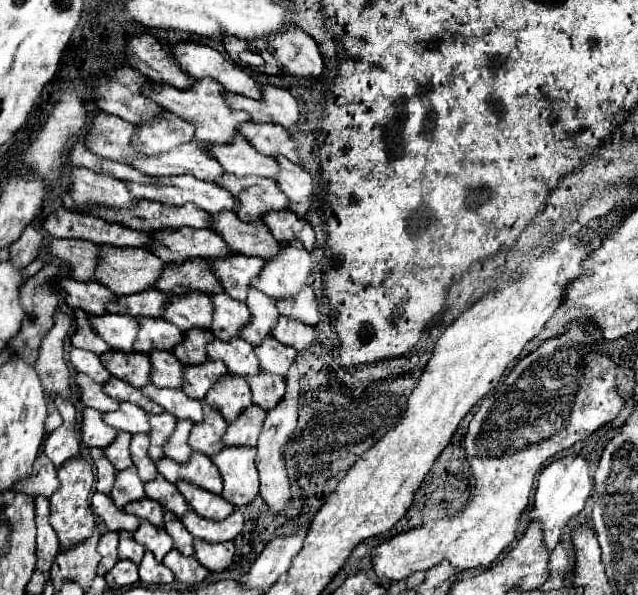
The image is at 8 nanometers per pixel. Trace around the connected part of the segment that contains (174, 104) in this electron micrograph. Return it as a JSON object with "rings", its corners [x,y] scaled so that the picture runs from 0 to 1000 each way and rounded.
{"rings":[[[331,131],[306,134],[299,151],[277,151],[262,141],[243,141],[243,151],[237,151],[237,165],[249,171],[249,178],[262,178],[265,188],[277,192],[290,205],[299,205],[306,212],[306,232],[312,239],[356,239],[368,222],[371,212],[384,202],[390,202],[390,192],[368,188],[353,175],[353,165],[346,161],[350,145]]]}

